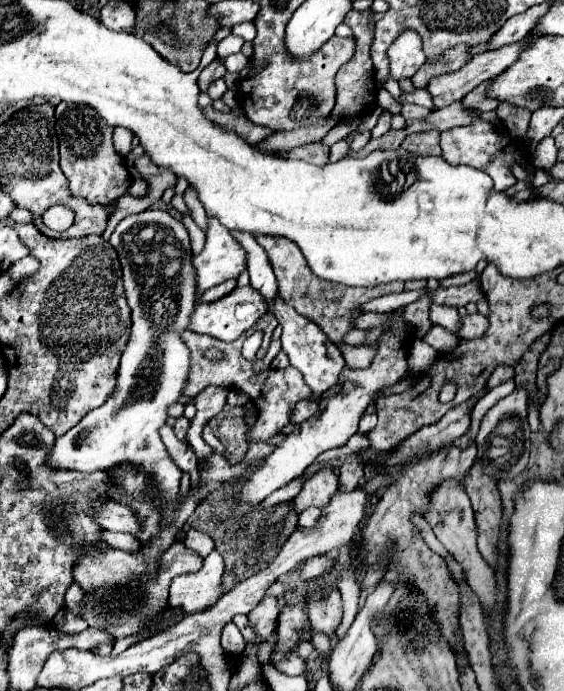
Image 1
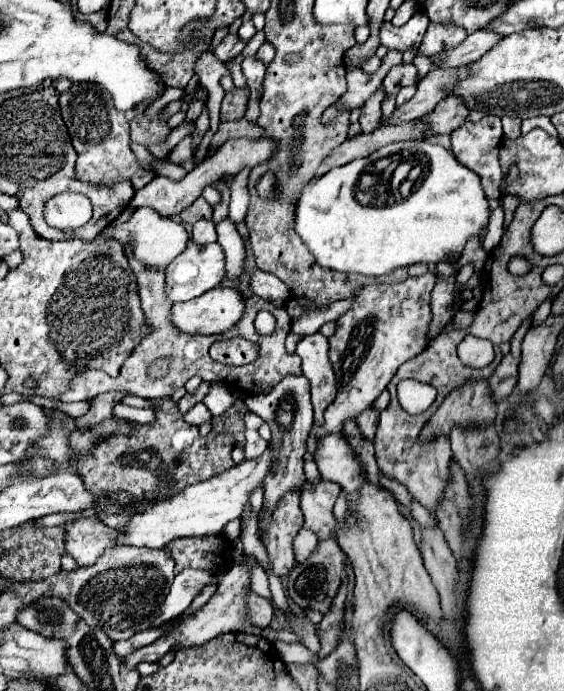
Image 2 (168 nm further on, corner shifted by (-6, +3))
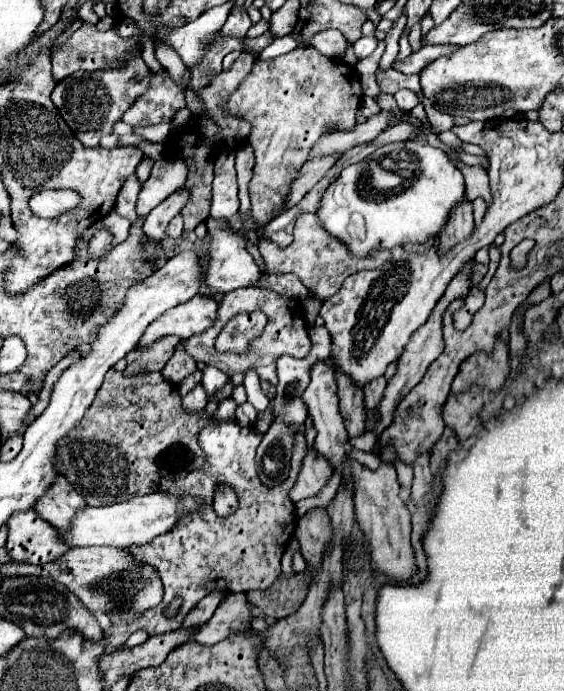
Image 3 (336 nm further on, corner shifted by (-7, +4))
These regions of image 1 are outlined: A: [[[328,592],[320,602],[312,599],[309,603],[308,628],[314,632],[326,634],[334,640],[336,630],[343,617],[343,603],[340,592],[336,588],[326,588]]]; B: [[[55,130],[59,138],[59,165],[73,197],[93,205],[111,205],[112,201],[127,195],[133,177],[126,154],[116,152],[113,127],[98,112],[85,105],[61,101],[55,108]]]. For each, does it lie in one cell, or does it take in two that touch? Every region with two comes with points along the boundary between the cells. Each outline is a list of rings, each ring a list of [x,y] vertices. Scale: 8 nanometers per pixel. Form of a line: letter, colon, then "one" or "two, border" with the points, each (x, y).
A: one
B: one

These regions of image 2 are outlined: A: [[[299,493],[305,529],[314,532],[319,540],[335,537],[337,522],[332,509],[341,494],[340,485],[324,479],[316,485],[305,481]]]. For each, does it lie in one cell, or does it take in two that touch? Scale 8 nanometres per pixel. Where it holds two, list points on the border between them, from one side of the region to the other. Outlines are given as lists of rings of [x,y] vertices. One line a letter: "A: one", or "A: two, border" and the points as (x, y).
A: one

